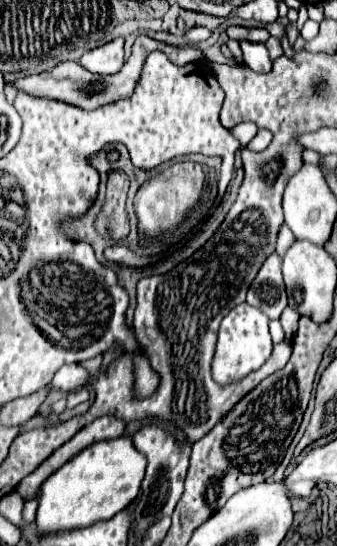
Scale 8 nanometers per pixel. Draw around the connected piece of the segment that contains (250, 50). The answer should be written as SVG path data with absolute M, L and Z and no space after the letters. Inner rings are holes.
M240 43L242 53L244 53L244 61L250 69L258 71L258 73L268 73L272 69L272 59L268 57L268 49L264 43Z

